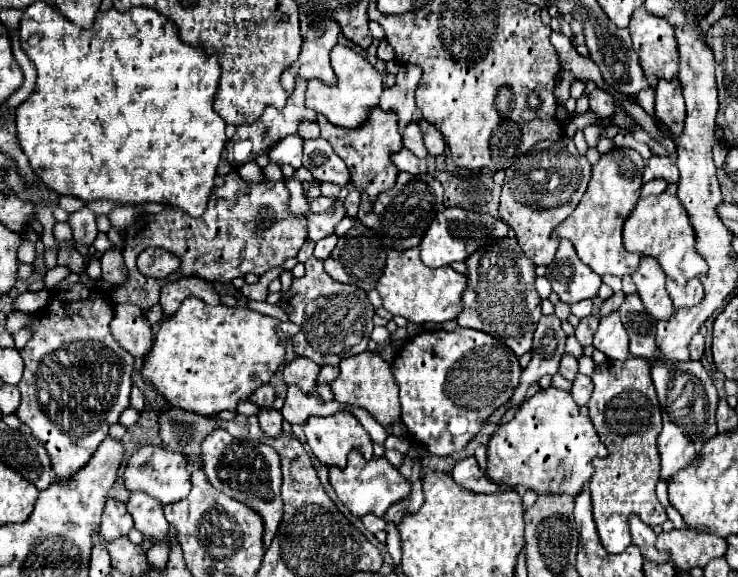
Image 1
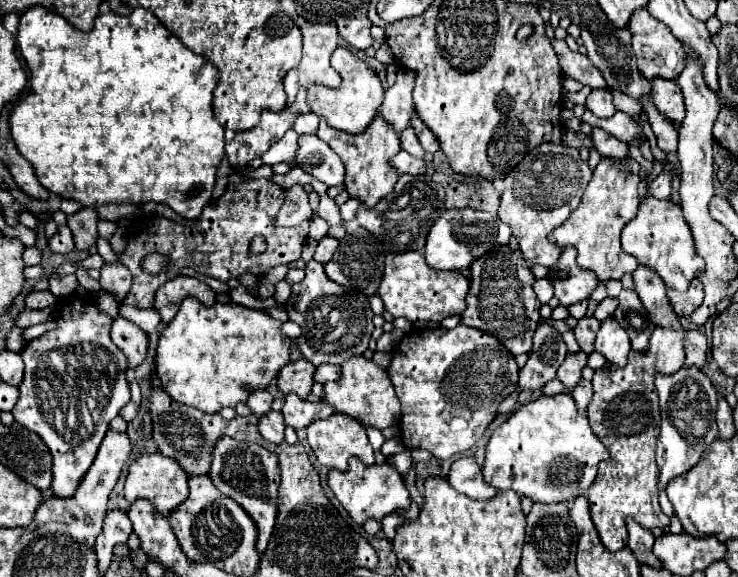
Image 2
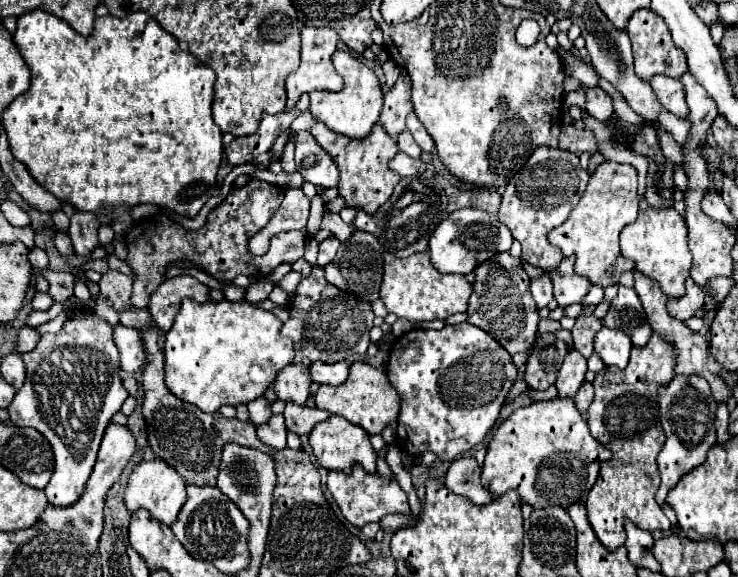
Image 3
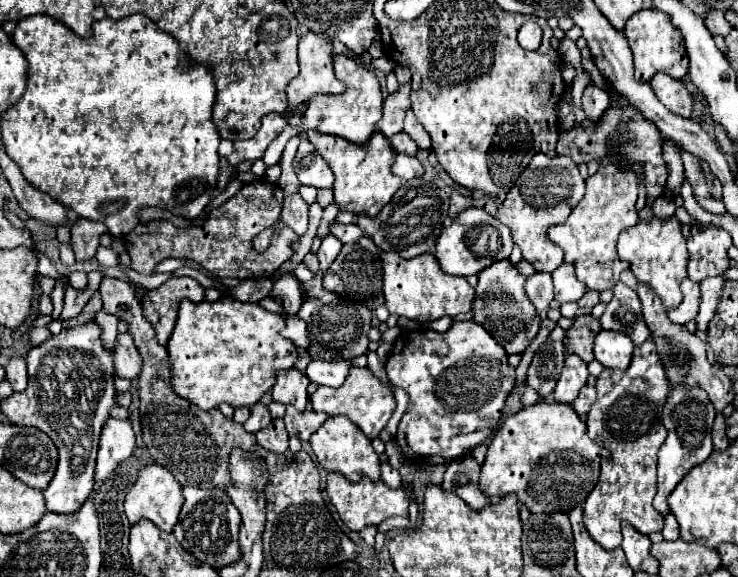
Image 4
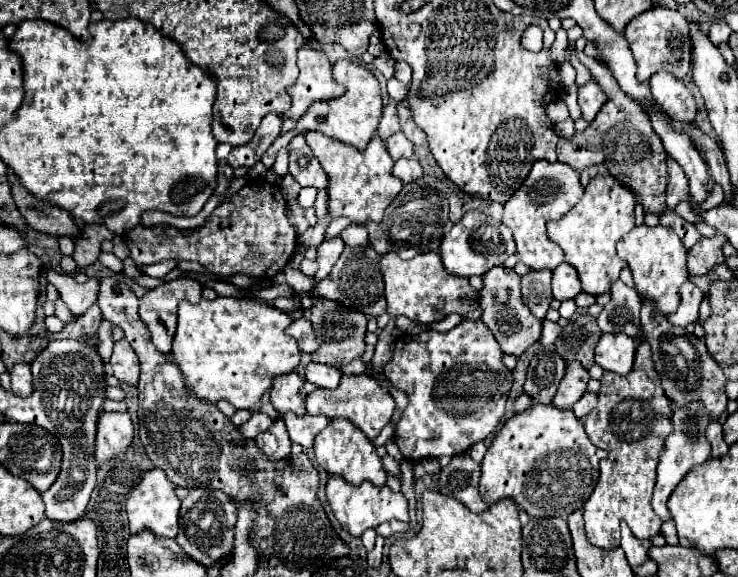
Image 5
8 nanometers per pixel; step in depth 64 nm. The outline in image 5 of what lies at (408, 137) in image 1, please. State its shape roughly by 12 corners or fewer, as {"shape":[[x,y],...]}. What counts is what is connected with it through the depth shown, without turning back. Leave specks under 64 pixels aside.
{"shape":[[402,132],[386,140],[390,156],[412,158],[414,144]]}

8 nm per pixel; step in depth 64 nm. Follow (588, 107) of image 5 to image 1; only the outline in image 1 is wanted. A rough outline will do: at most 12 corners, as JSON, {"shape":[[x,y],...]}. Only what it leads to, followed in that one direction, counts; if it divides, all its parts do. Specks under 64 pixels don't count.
{"shape":[[594,88],[590,92],[590,110],[598,118],[614,112],[610,92]]}

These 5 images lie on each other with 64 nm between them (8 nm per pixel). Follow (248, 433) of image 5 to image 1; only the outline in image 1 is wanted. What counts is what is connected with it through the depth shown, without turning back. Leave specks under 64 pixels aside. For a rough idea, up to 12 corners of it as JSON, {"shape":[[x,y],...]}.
{"shape":[[262,384],[250,400],[260,408],[274,402],[274,386]]}

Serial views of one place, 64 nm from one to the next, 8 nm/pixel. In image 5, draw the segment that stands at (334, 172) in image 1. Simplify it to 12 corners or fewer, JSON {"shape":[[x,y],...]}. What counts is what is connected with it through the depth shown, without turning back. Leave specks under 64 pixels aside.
{"shape":[[308,146],[290,154],[300,186],[328,188],[328,174]]}

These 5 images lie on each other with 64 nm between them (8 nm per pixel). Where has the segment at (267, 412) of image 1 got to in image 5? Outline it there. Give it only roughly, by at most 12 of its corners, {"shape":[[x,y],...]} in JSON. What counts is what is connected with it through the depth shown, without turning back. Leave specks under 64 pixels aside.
{"shape":[[282,418],[254,442],[270,460],[288,456],[292,444]]}

